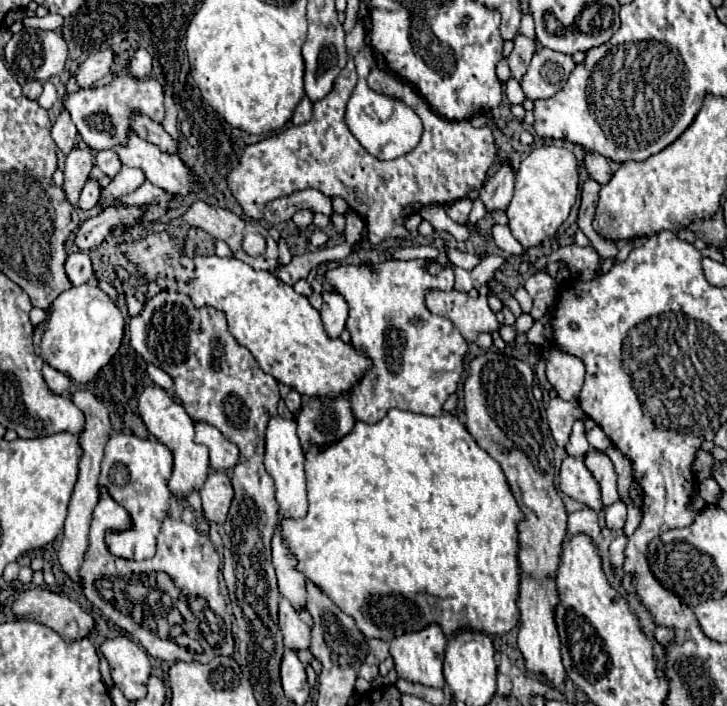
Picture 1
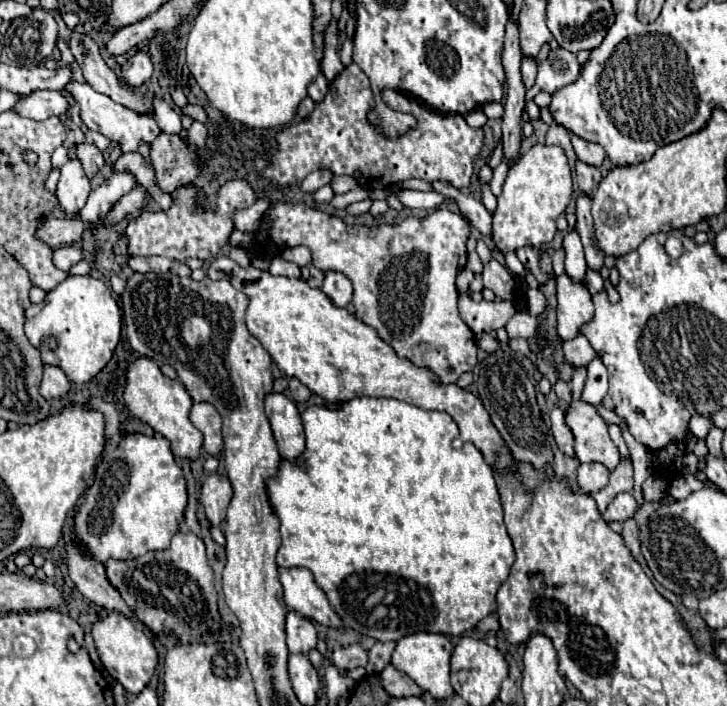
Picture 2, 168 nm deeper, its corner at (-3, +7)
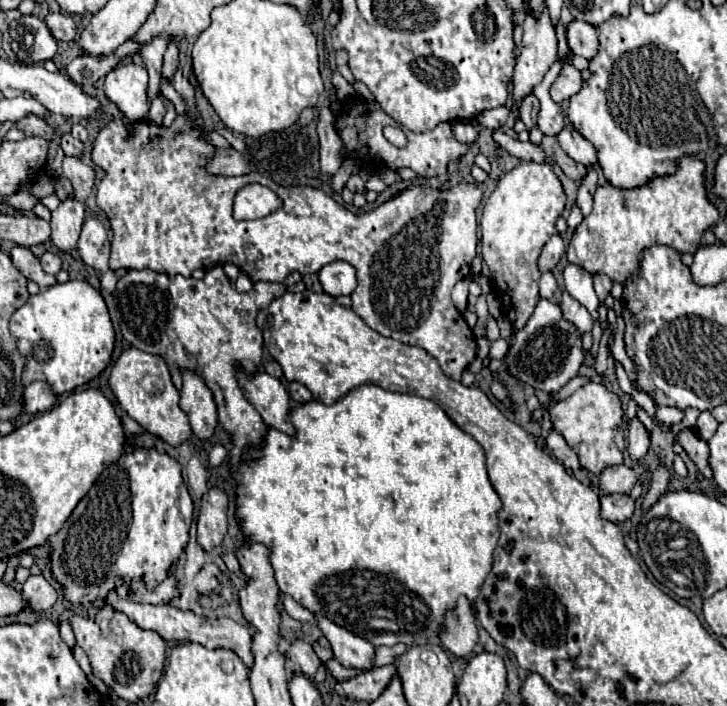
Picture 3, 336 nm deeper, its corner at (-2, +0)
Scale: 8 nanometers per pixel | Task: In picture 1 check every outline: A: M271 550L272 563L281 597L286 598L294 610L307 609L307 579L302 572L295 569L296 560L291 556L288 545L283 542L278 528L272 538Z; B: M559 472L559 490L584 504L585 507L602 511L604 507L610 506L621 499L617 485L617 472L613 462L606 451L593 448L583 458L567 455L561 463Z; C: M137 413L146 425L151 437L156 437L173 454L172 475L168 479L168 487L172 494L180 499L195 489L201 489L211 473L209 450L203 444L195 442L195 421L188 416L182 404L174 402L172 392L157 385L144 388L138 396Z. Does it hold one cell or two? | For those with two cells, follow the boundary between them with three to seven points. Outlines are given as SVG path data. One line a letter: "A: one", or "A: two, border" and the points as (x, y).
A: one
B: two, border (581, 458), (583, 464), (599, 486), (600, 499), (604, 506)
C: one

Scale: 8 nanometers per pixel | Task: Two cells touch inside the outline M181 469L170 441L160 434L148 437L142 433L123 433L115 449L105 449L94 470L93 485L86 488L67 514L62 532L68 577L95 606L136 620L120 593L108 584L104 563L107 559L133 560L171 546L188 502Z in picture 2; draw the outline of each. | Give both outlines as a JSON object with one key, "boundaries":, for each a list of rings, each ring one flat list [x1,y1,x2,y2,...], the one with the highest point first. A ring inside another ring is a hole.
{"boundaries":[[[123,433,115,449,107,448,94,470,94,482,86,488,85,501,75,513,74,535,79,543,97,561,107,559,133,560,147,552,164,551,171,546,173,535,180,530,179,525,188,502,186,480,179,461,173,455,170,441,160,434,152,437,142,433]],[[82,494,78,498,76,504,74,505,73,509,67,514,65,519,63,532,62,532,62,545,65,543,65,551,67,551,67,556,64,556,66,561,66,567,68,572,68,577,70,577,71,581,75,585,76,589,78,589,83,595,86,597,92,604,95,606,103,607,108,613,121,613,121,615,128,617,131,620,136,620,135,615,132,613,131,609,127,608,127,604,124,604,123,598,120,596,119,592,116,592,114,588,112,588,111,584,108,584,108,579,105,573,105,566,102,561,97,561,87,551,82,543,79,543,74,535,74,528,75,528,75,520,74,515,79,511,79,507,83,505,85,501,85,495]]]}

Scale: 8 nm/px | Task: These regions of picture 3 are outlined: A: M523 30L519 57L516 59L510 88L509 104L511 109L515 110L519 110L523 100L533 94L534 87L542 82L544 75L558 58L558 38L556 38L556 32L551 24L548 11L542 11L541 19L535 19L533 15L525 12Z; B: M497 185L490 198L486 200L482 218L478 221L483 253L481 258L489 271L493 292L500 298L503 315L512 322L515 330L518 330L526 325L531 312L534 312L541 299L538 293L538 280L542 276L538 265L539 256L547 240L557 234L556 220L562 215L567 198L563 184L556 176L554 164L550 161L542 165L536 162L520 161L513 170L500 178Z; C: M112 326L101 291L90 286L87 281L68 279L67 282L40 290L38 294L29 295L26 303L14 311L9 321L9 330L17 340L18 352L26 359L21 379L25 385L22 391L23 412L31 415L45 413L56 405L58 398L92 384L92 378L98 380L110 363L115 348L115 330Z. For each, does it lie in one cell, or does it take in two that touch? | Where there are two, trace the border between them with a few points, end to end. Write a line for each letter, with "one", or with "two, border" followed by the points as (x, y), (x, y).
A: one
B: one
C: two, border (25, 385), (37, 380), (42, 381), (58, 397)

